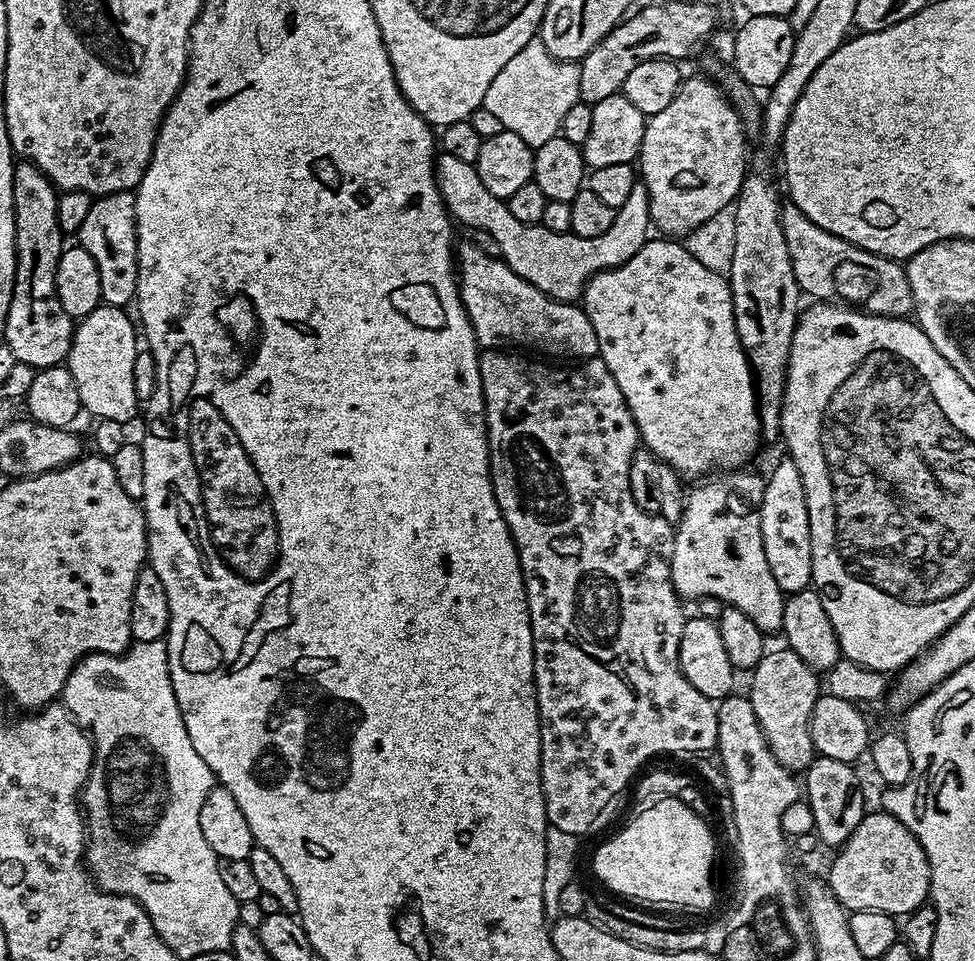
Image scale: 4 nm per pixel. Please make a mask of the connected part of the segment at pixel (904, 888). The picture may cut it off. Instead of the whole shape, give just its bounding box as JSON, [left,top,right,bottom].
[826,810,930,918]

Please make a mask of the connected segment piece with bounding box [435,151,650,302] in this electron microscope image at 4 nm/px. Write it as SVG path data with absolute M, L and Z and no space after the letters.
M444 151L437 155L435 162L436 185L453 221L457 225L465 224L468 230L489 232L498 242L500 259L508 263L510 270L514 270L518 278L526 278L530 286L542 290L542 294L552 300L579 301L589 278L634 258L634 254L638 254L638 250L642 250L642 246L650 239L650 202L643 182L636 183L634 190L630 190L626 197L625 204L616 209L614 223L610 230L606 230L606 234L598 234L598 238L578 238L571 231L551 232L541 223L518 222L518 218L510 214L507 203L482 186L482 178L478 178L475 164L462 162Z

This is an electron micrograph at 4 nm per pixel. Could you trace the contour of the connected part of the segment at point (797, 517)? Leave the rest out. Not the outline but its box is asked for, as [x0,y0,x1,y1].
[760,458,812,594]

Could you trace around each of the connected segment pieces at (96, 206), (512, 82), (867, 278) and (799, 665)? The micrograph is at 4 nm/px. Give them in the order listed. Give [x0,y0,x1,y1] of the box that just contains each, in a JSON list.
[[78,191,138,308],[482,38,580,150],[781,203,913,318],[746,646,822,774]]

